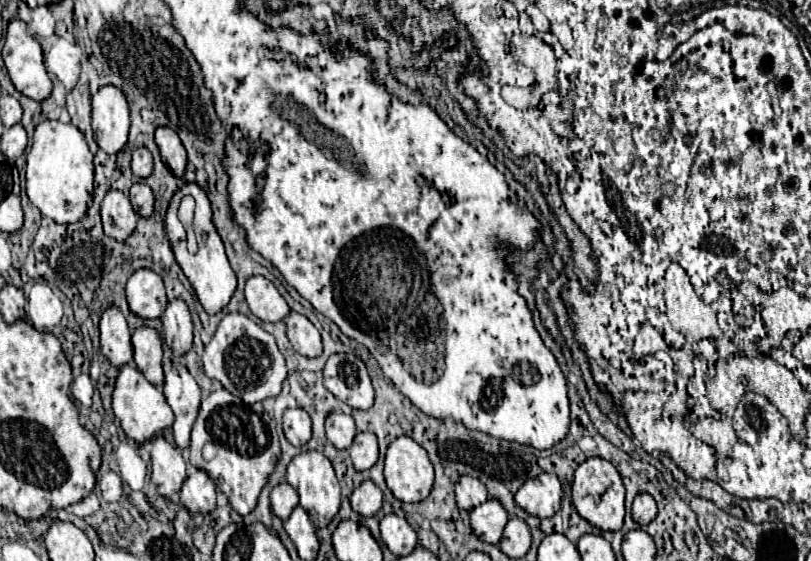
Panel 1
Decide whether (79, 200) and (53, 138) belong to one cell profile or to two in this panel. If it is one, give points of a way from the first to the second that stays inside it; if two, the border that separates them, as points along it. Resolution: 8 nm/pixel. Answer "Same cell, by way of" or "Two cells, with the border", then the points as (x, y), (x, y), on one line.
Same cell, by way of (59, 168)

